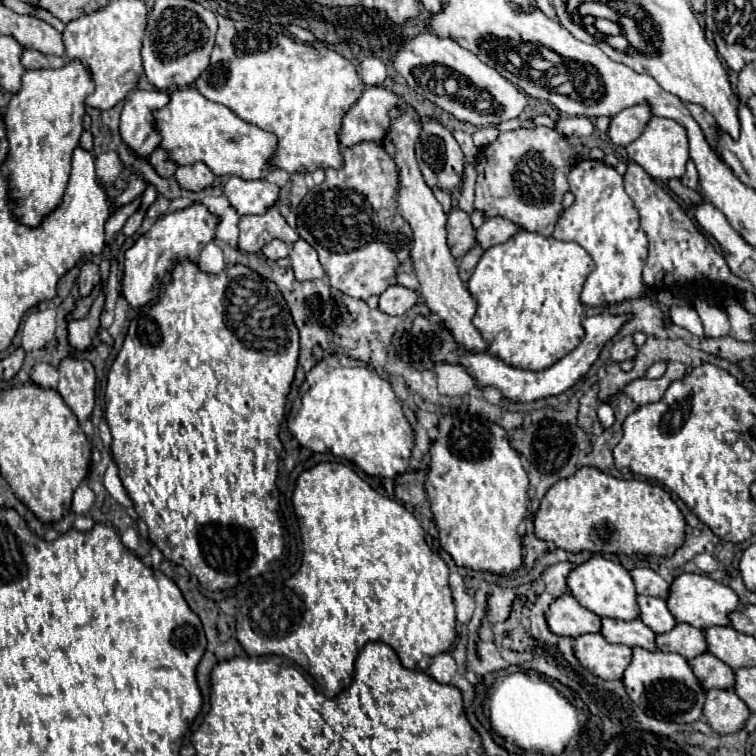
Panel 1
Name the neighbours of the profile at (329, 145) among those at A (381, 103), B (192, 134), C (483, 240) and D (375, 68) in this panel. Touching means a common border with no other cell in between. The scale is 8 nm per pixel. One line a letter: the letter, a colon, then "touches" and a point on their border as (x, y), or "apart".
A: touches (344, 114)
B: touches (242, 119)
C: apart
D: touches (361, 78)

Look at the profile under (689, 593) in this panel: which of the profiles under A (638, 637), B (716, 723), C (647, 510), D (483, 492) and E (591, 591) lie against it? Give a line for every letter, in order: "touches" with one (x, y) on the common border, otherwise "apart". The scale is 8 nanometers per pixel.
A: apart
B: apart
C: apart
D: apart
E: apart

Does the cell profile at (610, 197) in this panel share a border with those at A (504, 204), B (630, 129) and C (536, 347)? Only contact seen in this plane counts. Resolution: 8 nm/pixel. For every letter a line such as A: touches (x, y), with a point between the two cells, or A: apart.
A: touches (568, 174)
B: apart
C: touches (588, 255)

